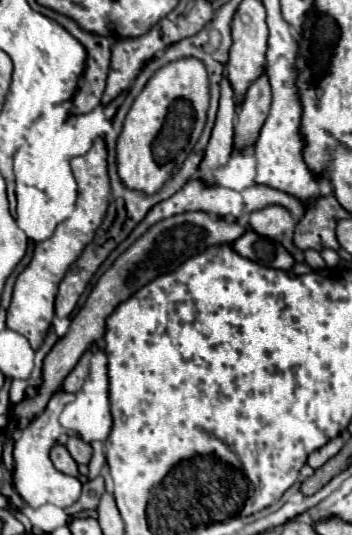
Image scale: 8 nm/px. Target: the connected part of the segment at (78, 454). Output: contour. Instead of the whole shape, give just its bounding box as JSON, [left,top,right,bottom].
[66,436,92,464]

